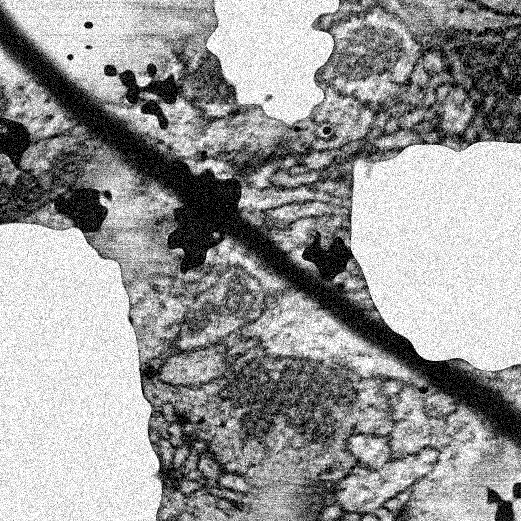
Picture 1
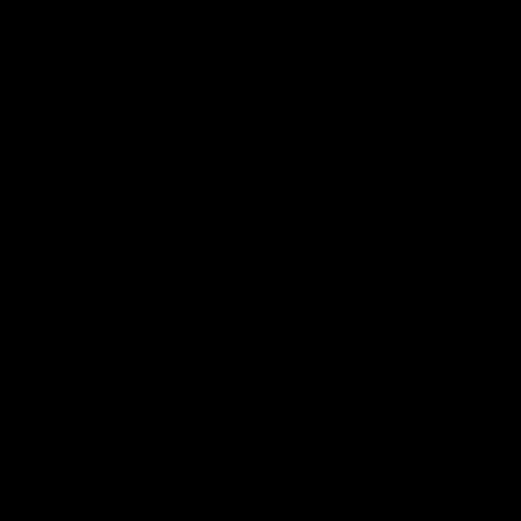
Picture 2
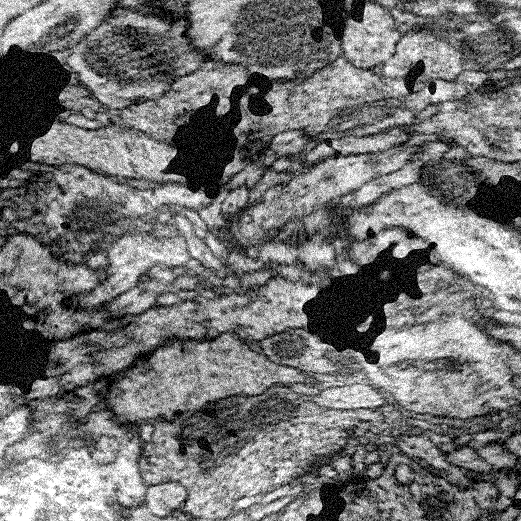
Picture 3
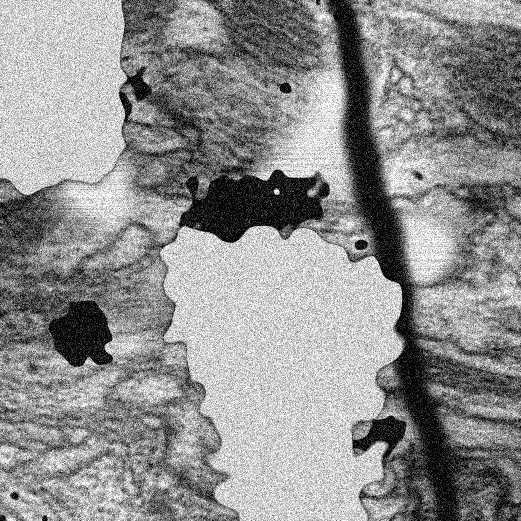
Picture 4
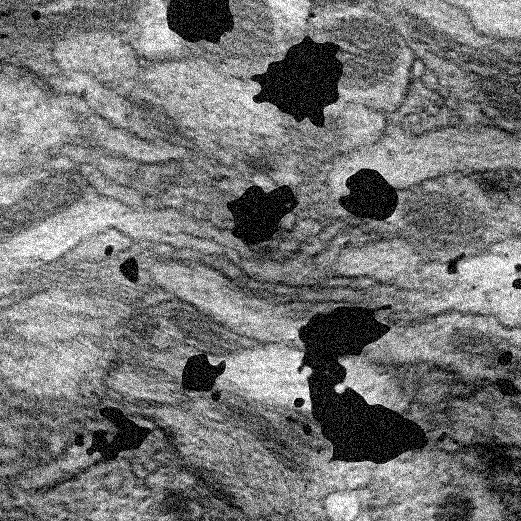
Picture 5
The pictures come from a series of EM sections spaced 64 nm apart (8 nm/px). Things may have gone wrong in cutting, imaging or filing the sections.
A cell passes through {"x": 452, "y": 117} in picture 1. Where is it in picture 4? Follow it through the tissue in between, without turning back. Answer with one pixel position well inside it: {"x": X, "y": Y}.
{"x": 454, "y": 120}

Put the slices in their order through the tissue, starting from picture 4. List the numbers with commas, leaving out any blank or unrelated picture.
4, 5, 3, 1

